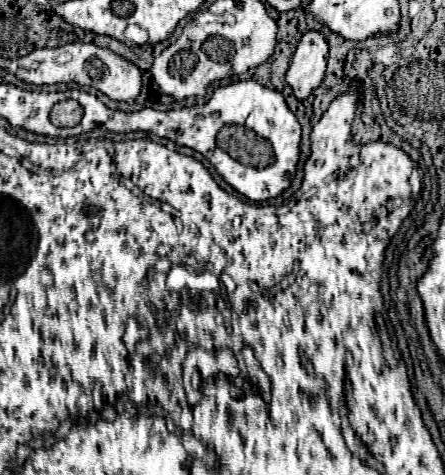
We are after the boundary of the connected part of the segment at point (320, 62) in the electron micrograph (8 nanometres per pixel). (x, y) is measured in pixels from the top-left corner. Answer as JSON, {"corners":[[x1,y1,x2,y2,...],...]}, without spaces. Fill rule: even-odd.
{"corners":[[309,30,299,40,287,70,287,84,293,88,299,100,305,100,323,80,329,58,329,46,321,32]]}

